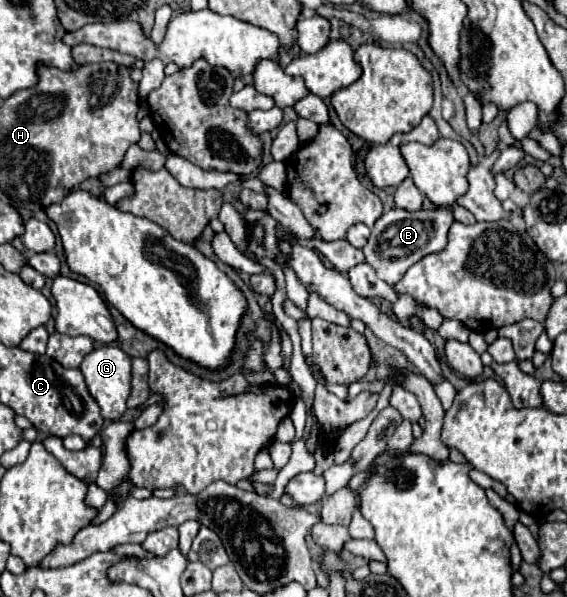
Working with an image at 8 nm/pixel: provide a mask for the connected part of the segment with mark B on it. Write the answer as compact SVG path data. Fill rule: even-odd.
M391 208L375 222L367 244L363 246L365 262L375 268L381 280L393 286L407 272L409 266L413 266L423 256L435 252L435 248L445 246L445 238L451 222L453 222L453 212L447 208L439 208L439 214L437 210L417 210L417 214L413 214L403 208Z

